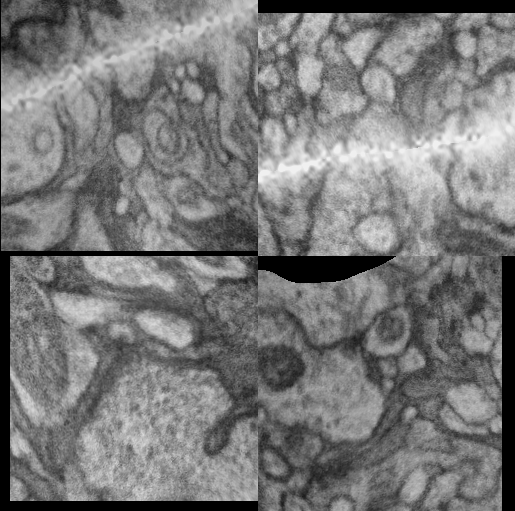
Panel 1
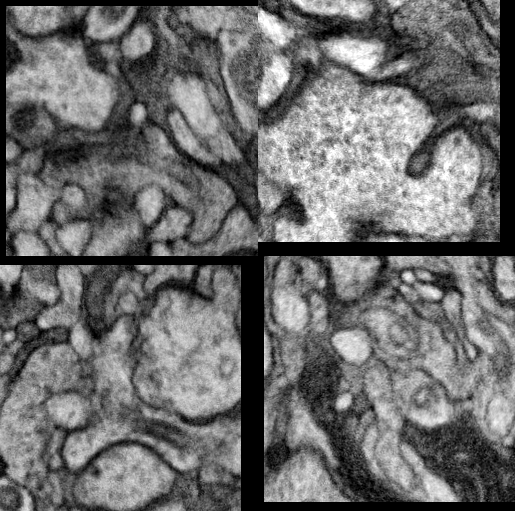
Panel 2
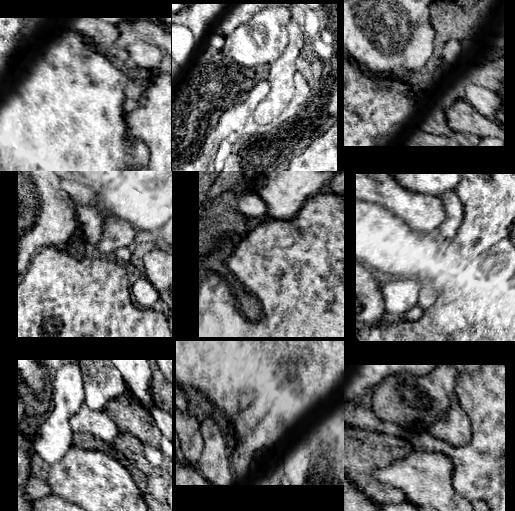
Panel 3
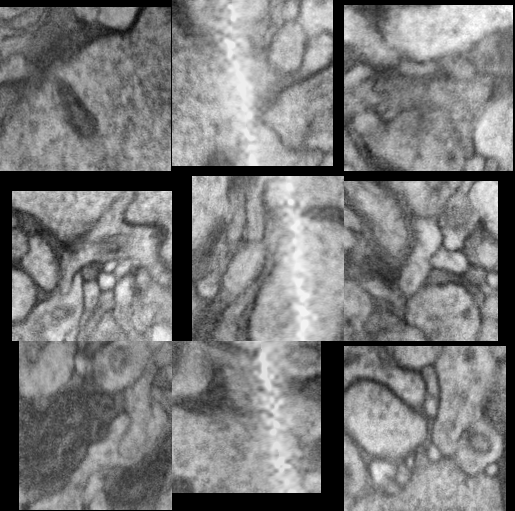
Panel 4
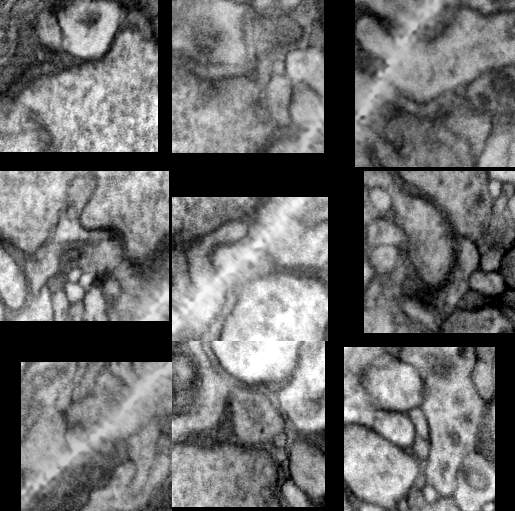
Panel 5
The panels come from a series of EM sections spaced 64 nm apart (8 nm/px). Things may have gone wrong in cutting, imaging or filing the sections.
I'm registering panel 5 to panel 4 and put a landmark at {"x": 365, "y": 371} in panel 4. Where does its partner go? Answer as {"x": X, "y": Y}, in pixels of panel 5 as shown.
{"x": 349, "y": 414}

